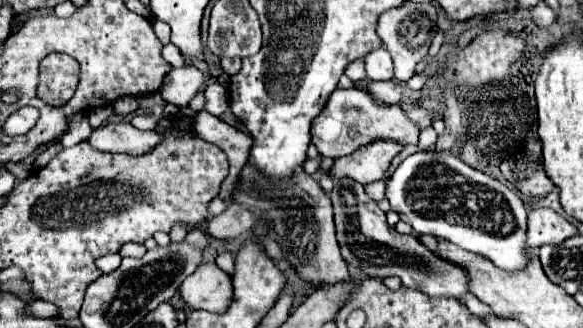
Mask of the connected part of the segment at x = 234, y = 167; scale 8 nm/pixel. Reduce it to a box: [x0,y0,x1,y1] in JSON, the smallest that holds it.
[193,110,253,204]

